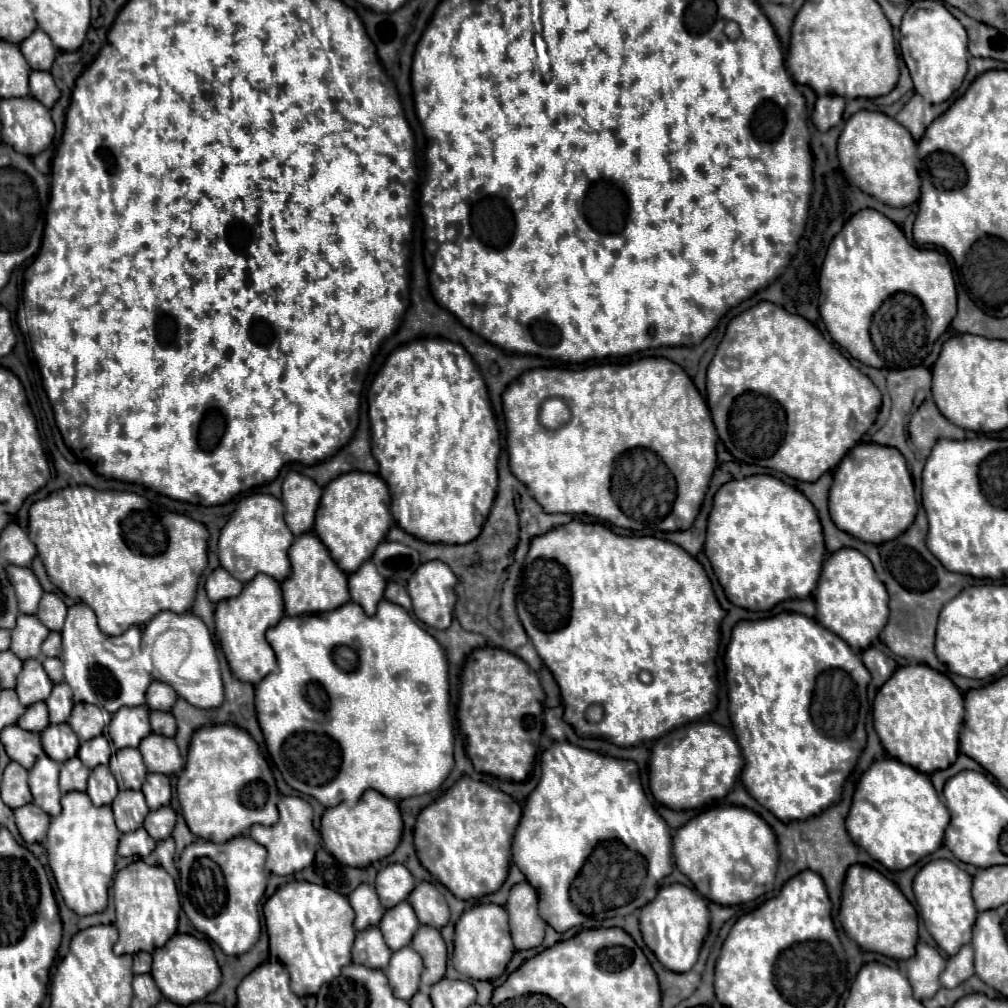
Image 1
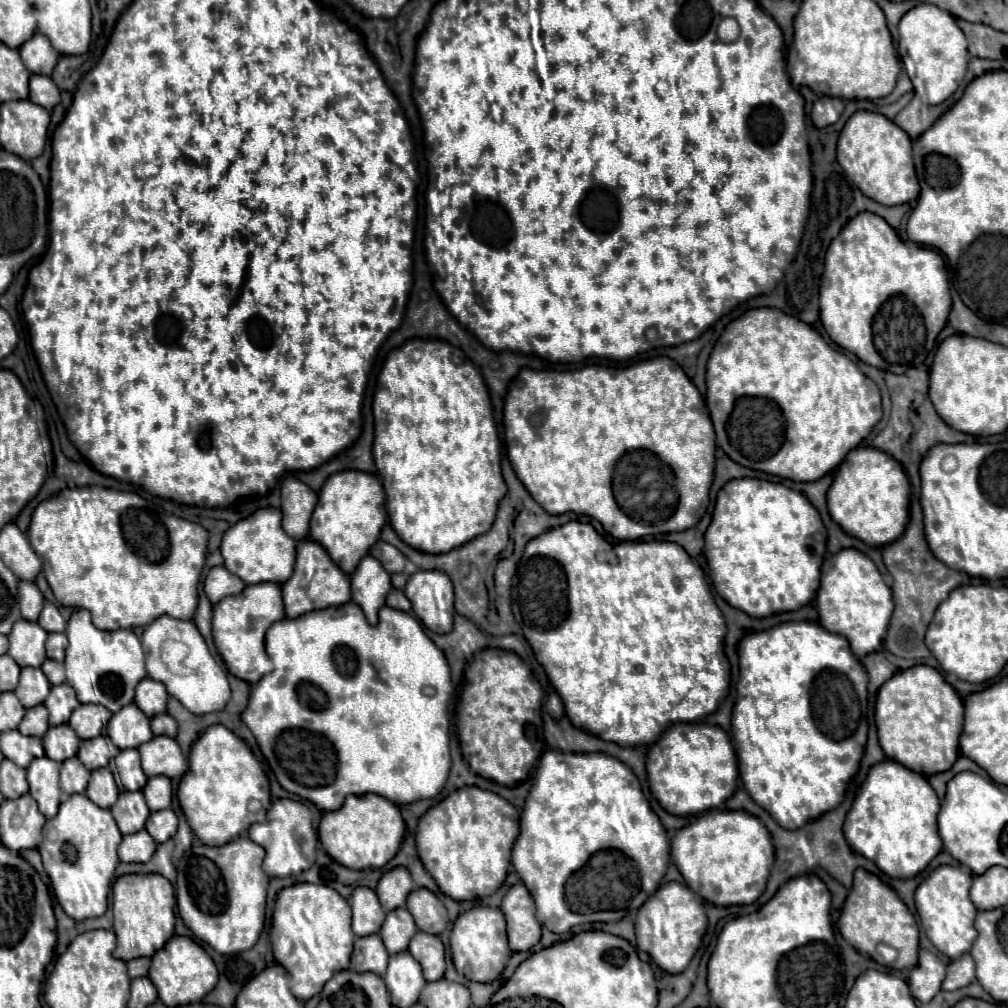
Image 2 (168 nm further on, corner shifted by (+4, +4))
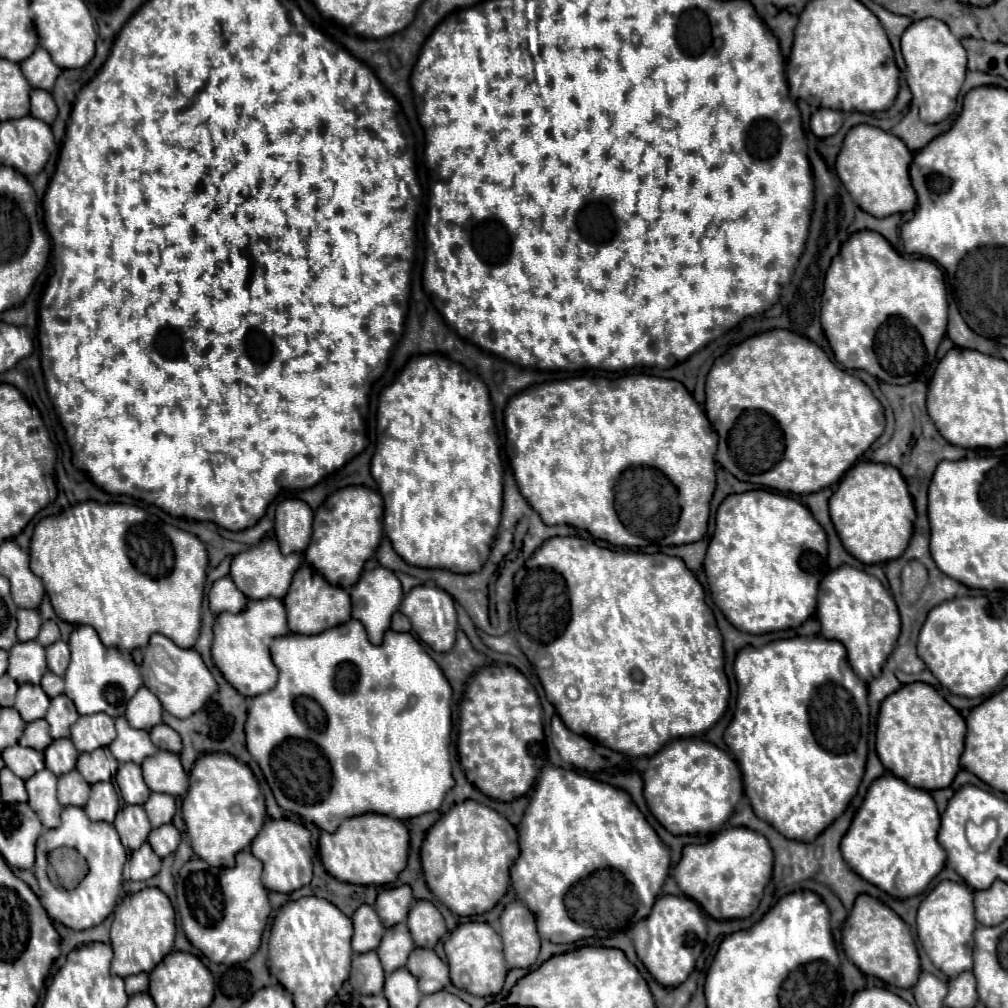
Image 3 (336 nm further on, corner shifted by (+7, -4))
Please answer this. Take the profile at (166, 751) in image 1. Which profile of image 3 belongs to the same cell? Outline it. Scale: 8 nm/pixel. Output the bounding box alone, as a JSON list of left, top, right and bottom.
[142,750,188,796]

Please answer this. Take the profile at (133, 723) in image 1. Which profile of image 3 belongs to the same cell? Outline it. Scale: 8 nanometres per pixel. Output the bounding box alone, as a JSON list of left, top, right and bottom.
[110,716,156,764]

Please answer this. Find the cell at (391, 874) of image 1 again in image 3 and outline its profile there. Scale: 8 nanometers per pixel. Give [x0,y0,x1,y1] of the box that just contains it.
[376,886,414,926]

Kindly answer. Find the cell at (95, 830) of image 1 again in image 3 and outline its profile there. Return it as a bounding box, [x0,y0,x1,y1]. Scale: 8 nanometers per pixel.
[34,806,126,930]

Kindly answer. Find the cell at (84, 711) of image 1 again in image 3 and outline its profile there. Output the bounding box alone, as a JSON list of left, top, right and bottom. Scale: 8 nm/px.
[70,714,116,752]

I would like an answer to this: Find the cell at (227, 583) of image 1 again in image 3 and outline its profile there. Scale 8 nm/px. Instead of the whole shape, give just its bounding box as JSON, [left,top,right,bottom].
[208,576,246,614]

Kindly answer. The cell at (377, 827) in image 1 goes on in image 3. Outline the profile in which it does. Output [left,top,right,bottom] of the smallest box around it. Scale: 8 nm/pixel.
[320,814,408,886]

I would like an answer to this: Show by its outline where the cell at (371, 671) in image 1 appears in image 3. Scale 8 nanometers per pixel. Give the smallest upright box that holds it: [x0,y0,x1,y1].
[244,618,454,832]

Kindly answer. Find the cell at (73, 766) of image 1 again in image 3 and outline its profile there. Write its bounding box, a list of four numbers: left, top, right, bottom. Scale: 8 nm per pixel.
[58,770,90,806]

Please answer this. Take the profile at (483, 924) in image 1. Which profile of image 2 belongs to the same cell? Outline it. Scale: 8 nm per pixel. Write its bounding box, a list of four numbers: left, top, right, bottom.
[451,906,511,982]

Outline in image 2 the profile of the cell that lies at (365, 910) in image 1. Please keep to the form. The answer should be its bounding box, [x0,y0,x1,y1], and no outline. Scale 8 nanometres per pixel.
[349,886,385,936]

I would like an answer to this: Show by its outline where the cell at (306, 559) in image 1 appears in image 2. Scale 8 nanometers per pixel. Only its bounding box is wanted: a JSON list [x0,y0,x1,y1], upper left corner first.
[281,540,351,618]

